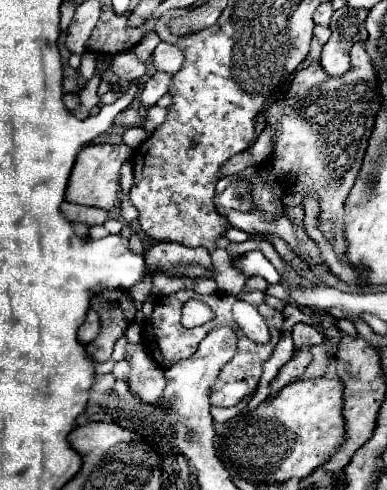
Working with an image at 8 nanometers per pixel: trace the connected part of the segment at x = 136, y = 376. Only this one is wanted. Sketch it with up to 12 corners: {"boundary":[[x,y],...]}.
{"boundary":[[126,344],[130,388],[146,404],[164,390],[164,370],[142,344]]}

